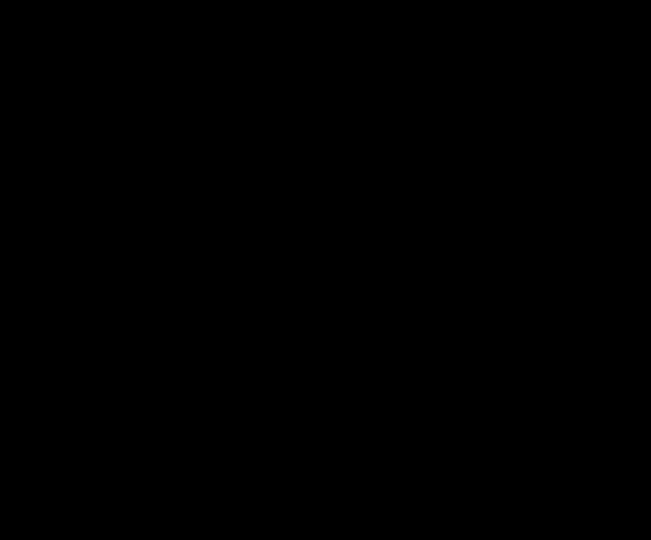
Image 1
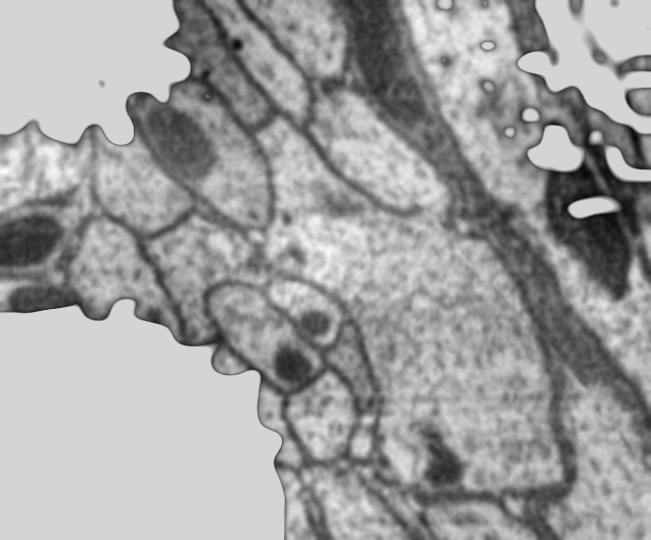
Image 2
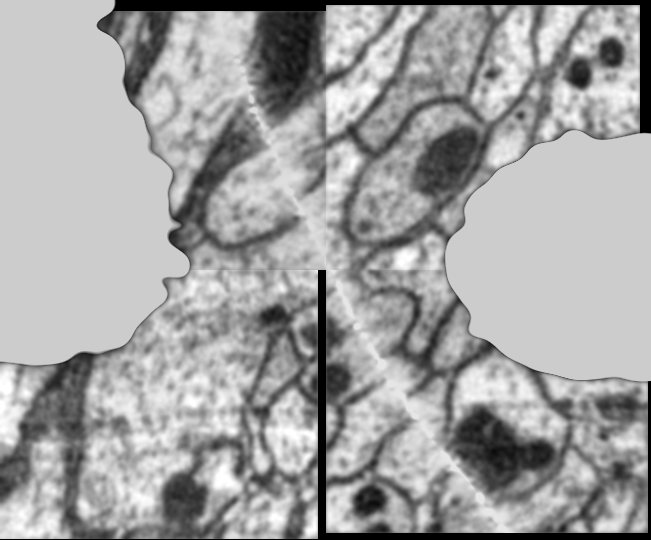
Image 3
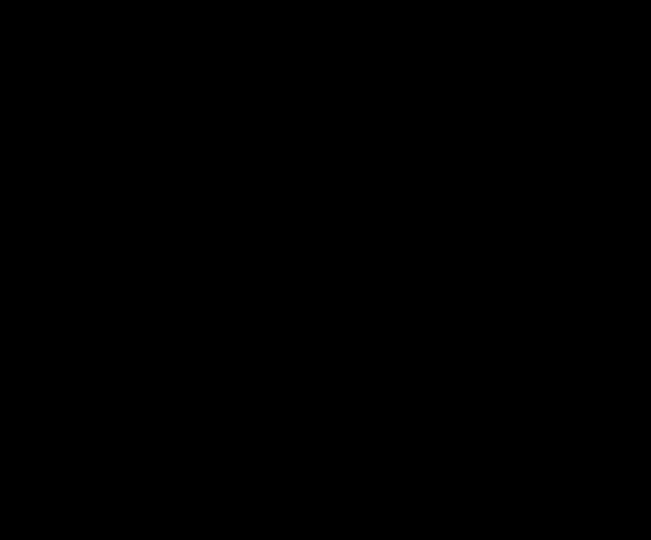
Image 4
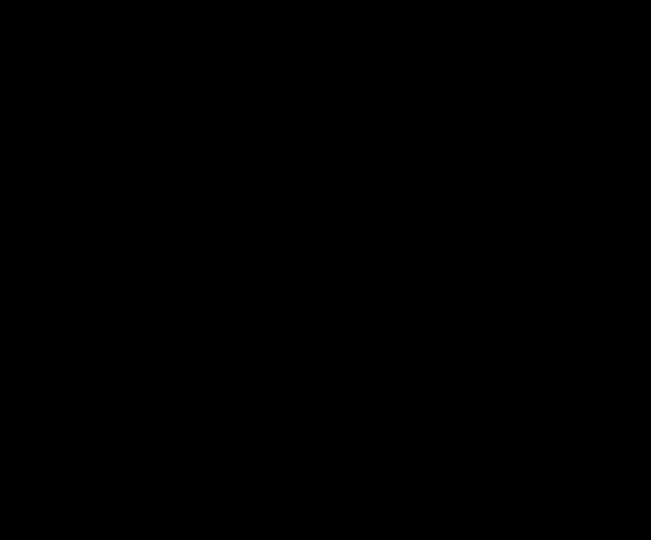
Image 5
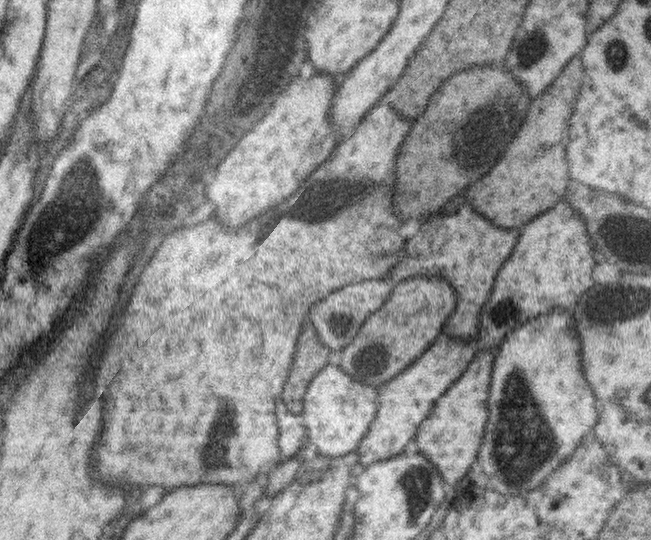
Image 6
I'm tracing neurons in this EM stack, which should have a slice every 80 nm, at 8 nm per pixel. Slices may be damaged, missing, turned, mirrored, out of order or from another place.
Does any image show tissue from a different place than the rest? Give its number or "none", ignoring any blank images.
none

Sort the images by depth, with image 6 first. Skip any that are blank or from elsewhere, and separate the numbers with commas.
6, 2, 3

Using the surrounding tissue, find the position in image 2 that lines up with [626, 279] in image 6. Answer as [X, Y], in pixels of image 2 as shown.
[27, 280]

